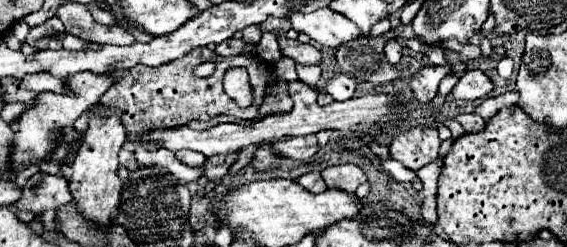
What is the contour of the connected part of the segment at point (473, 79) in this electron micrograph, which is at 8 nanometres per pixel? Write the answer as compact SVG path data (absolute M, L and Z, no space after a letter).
M466 71L446 99L448 101L452 101L452 99L470 99L470 101L484 99L492 93L492 89L494 89L494 83L482 71Z

